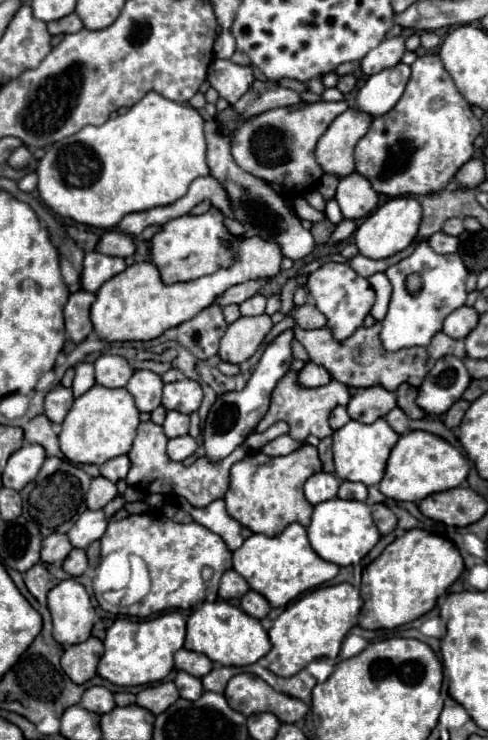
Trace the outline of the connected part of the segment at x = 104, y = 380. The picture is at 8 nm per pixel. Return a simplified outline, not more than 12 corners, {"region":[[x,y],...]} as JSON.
{"region":[[119,355],[95,361],[97,385],[125,387],[133,369]]}

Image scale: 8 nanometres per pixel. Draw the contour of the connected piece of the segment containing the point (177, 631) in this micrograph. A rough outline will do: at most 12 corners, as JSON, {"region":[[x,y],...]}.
{"region":[[179,611],[117,619],[97,673],[157,683],[185,643]]}

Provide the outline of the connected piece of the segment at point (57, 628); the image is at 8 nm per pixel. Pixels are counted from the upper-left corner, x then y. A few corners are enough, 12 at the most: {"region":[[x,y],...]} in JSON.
{"region":[[61,581],[47,595],[53,637],[91,637],[95,609],[81,583]]}

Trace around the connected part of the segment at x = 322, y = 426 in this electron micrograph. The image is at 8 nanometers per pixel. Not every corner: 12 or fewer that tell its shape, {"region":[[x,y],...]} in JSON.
{"region":[[289,371],[273,389],[271,407],[257,425],[285,421],[289,435],[333,435],[327,419],[347,405],[349,389],[331,381],[301,389]]}

